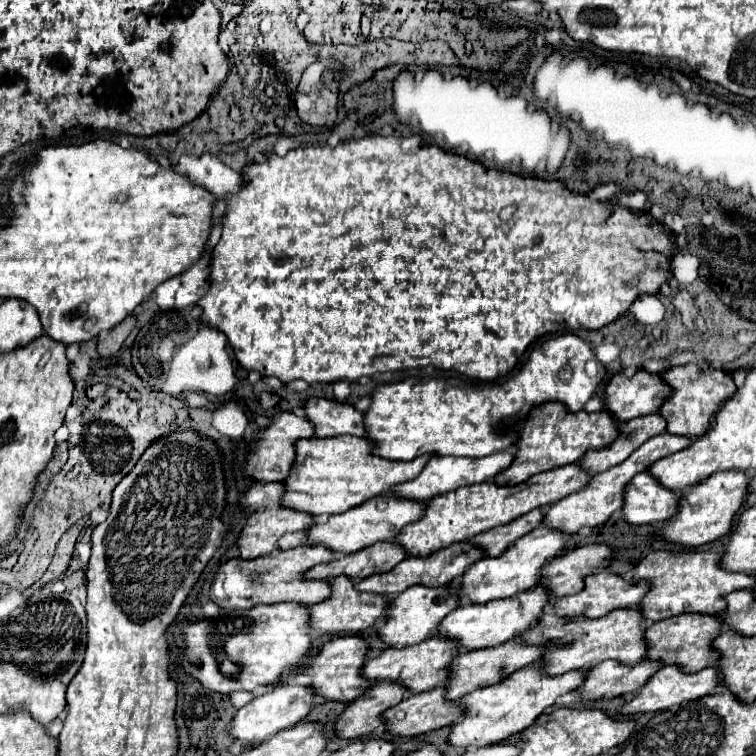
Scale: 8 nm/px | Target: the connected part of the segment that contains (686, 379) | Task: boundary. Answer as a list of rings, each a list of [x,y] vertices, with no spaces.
[[[704,361],[670,367],[668,371],[660,373],[660,377],[672,389],[672,395],[658,409],[658,413],[666,419],[666,431],[670,435],[682,435],[690,439],[700,437],[704,431],[708,431],[708,423],[712,421],[716,407],[720,407],[720,403],[728,395],[732,395],[732,391],[736,391],[736,385],[726,371],[722,369],[712,371],[712,365]]]

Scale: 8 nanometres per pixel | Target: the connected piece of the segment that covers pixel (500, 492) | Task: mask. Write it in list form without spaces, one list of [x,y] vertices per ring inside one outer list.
[[[572,463],[572,465],[556,467],[550,471],[542,471],[516,487],[498,487],[492,481],[458,487],[454,491],[448,491],[448,493],[428,499],[424,515],[416,523],[406,525],[396,535],[394,541],[404,549],[406,557],[432,555],[434,551],[444,549],[458,541],[466,541],[468,537],[478,535],[480,531],[488,531],[492,527],[510,523],[512,519],[520,517],[532,509],[552,505],[558,499],[564,499],[566,495],[570,495],[572,491],[578,491],[580,487],[584,487],[584,483],[588,483],[588,479],[592,479],[592,475],[588,475],[576,463]]]

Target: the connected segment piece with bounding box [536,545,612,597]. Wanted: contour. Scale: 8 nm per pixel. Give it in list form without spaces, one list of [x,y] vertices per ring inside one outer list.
[[[586,545],[546,563],[536,585],[544,585],[552,597],[572,595],[584,587],[584,575],[602,571],[610,563],[612,551],[606,545]]]

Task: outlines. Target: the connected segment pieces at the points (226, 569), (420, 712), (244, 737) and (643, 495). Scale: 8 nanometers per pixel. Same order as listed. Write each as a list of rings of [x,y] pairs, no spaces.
[[[296,547],[288,551],[280,551],[276,555],[264,555],[252,561],[244,559],[232,559],[214,575],[212,587],[210,587],[210,601],[214,601],[224,611],[232,609],[252,609],[260,603],[302,603],[302,605],[314,605],[328,597],[328,581],[304,581],[300,575],[314,567],[316,563],[332,561],[332,551],[324,551],[324,547]]]
[[[444,687],[408,695],[396,707],[384,711],[384,727],[394,737],[414,737],[452,725],[460,709],[444,699]]]
[[[276,687],[270,693],[264,693],[256,699],[252,699],[248,705],[244,705],[240,711],[234,713],[232,723],[228,727],[228,735],[232,739],[240,739],[240,741],[248,742],[251,746],[257,745],[259,741],[266,741],[268,737],[272,737],[276,731],[294,727],[296,723],[300,723],[312,709],[314,705],[322,703],[320,699],[316,699],[316,695],[312,695],[312,691],[308,691],[308,687]]]
[[[648,471],[634,475],[624,485],[624,505],[622,505],[622,519],[630,525],[650,525],[662,523],[672,513],[676,513],[676,505],[680,495],[668,491],[656,483],[648,475]]]

